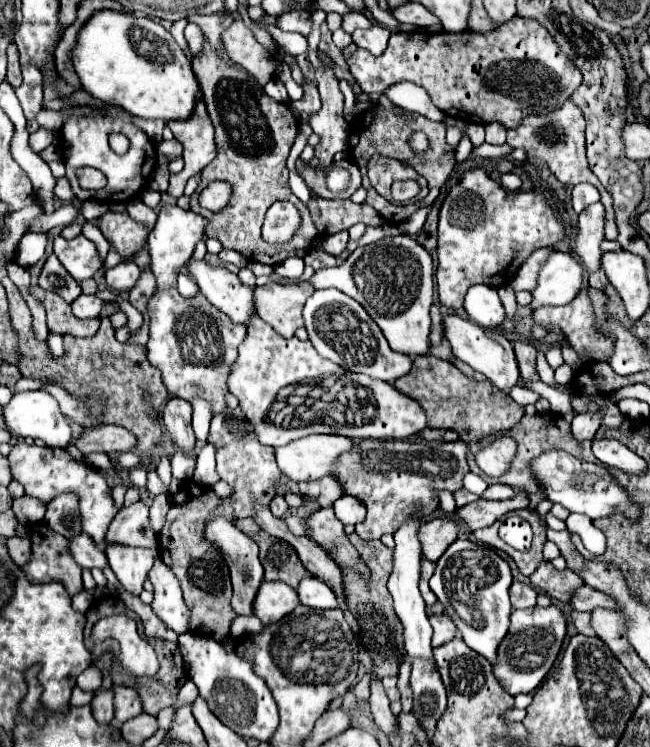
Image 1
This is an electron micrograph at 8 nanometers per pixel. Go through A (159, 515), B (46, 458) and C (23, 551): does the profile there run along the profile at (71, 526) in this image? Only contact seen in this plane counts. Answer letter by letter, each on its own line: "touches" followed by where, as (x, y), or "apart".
A: apart
B: touches (77, 504)
C: apart

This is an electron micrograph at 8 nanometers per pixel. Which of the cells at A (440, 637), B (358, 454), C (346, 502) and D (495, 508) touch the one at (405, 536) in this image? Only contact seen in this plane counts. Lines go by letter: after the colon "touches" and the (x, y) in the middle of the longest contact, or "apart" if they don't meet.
A: touches (432, 631)
B: touches (407, 519)
C: apart
D: apart

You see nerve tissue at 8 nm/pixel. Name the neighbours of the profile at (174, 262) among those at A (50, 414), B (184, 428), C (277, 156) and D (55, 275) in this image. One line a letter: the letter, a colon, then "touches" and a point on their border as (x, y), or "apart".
A: apart
B: touches (180, 398)
C: touches (201, 216)
D: apart

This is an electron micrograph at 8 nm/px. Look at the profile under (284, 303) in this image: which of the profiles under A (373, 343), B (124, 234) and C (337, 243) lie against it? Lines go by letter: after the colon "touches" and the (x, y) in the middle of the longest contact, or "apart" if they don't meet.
A: touches (303, 307)
B: apart
C: apart

